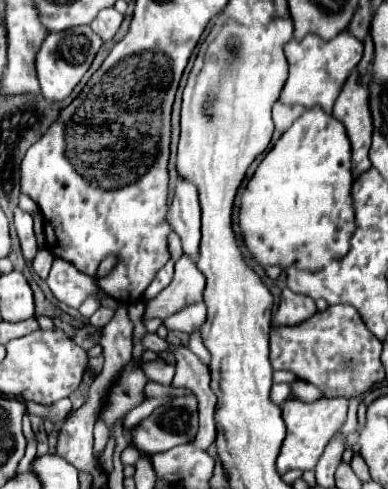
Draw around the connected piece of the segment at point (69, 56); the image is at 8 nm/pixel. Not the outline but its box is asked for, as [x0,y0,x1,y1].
[35,25,103,101]

